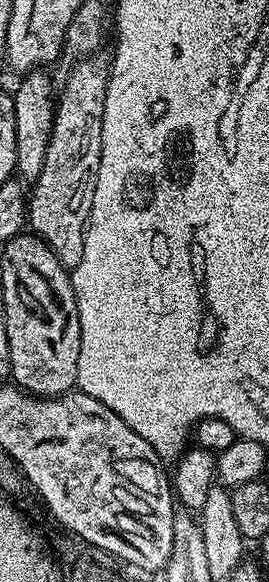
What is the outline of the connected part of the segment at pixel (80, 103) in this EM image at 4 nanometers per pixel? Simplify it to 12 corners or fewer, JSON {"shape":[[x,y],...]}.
{"shape":[[110,57],[69,69],[26,221],[82,259]]}

